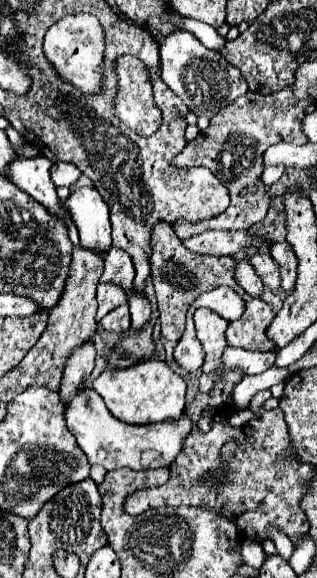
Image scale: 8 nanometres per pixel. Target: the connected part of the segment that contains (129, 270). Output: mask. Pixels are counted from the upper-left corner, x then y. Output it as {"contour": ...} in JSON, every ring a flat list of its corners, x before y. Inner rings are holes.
{"contour":[[110,249,104,261,104,273,100,277,100,283,114,283,122,289,130,289,134,281,134,265,126,251,122,249]]}

